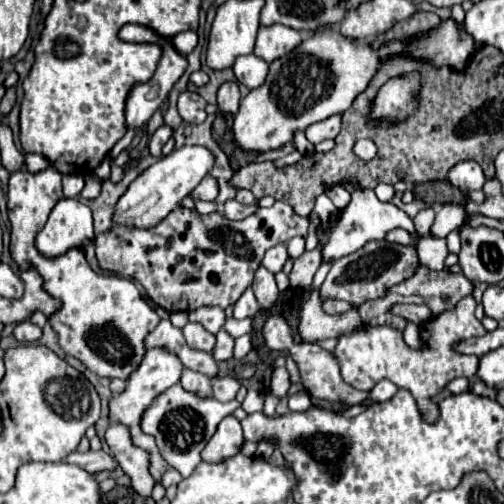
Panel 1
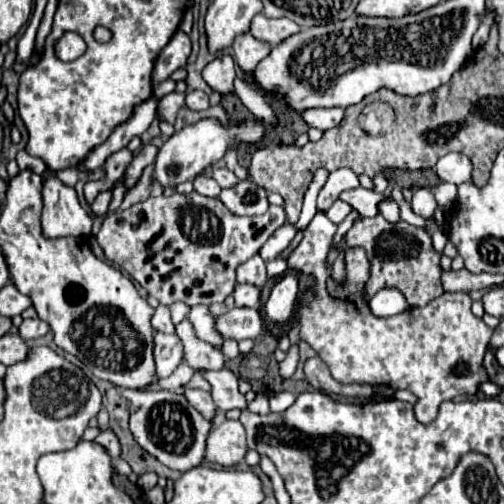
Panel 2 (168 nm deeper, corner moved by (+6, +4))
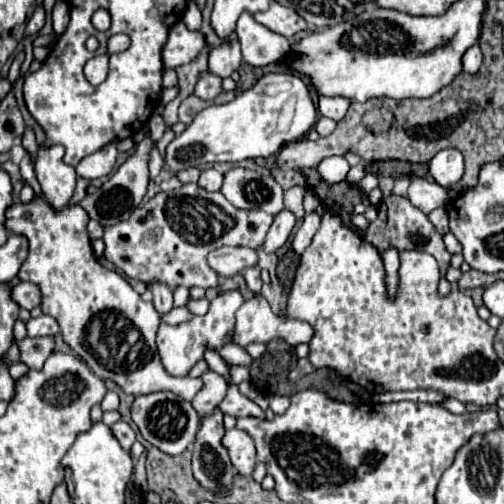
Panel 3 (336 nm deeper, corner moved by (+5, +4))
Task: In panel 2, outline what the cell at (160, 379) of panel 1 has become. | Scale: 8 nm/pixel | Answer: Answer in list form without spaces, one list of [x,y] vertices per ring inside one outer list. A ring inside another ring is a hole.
[[[156,333],[154,335],[154,359],[156,359],[156,375],[160,379],[172,375],[172,371],[184,361],[182,341],[178,335]]]

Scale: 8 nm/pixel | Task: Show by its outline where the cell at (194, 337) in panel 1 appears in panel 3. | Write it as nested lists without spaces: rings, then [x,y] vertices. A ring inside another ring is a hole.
[[[207,369],[201,375],[201,381],[203,381],[203,389],[195,395],[191,403],[199,415],[207,415],[221,403],[223,395],[227,393],[227,381],[223,375],[215,373],[213,369]]]

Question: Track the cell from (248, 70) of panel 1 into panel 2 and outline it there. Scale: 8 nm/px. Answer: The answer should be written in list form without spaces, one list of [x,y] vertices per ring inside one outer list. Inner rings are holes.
[[[250,31],[238,35],[234,39],[232,49],[234,49],[234,61],[244,73],[254,71],[254,67],[270,53],[270,45],[262,43],[260,39],[254,39]]]

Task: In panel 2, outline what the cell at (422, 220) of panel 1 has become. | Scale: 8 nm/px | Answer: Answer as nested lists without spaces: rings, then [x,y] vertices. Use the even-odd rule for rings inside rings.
[[[420,187],[420,189],[414,189],[414,195],[412,195],[412,201],[410,201],[410,207],[416,215],[422,215],[422,217],[432,217],[438,203],[434,199],[434,193],[432,189],[428,187]]]

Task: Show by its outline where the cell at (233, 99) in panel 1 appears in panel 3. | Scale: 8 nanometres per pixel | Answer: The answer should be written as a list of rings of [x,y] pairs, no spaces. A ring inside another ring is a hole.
[[[239,41],[223,43],[215,47],[209,53],[209,73],[217,77],[231,77],[233,71],[237,71],[241,65],[241,51],[239,51]]]

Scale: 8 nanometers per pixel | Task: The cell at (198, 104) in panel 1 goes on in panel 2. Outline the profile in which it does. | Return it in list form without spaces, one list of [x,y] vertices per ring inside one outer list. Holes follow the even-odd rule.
[[[192,91],[186,95],[186,105],[194,111],[208,109],[208,95],[204,91]]]

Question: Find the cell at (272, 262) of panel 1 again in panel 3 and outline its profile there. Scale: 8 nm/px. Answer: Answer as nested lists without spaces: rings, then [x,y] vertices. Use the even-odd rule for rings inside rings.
[[[283,209],[283,211],[275,217],[275,221],[273,221],[273,225],[271,225],[269,233],[267,233],[265,245],[263,245],[265,253],[275,253],[279,247],[285,245],[291,229],[295,227],[295,221],[297,221],[297,217],[295,217],[291,211],[287,211],[287,209]]]

